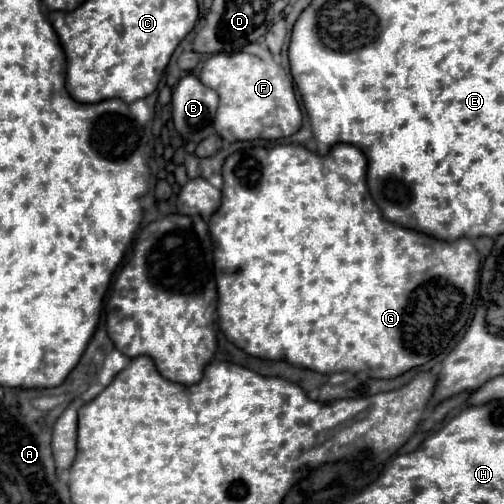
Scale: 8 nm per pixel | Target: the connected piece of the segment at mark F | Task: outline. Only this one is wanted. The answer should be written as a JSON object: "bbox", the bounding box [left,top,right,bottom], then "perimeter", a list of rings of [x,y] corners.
{"bbox":[198,44,302,142],"perimeter":[[[248,44],[240,52],[216,54],[208,58],[198,78],[208,88],[214,88],[220,96],[214,128],[228,142],[276,140],[292,136],[302,126],[302,114],[294,94],[292,76],[274,62],[270,50],[262,44]]]}

